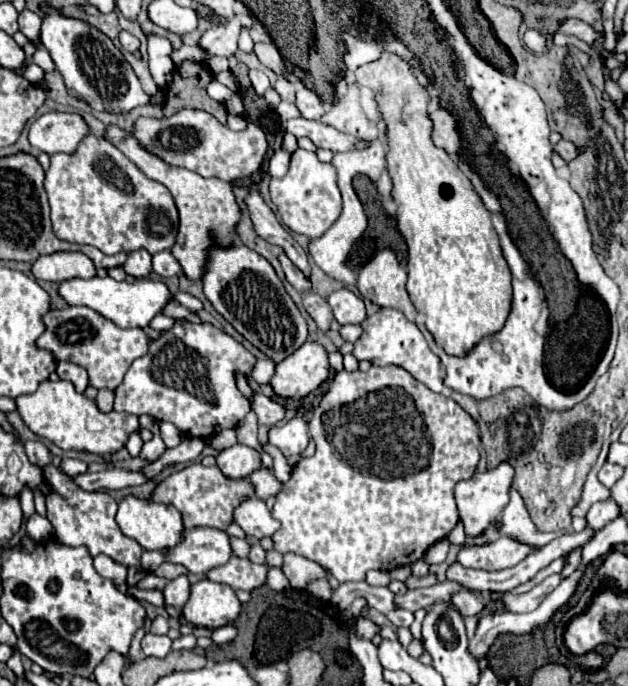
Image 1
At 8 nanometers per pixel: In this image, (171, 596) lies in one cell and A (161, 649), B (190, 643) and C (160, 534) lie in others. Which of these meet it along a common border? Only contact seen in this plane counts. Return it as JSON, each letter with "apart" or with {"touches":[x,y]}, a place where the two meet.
{"A":"apart","B":"apart","C":"apart"}

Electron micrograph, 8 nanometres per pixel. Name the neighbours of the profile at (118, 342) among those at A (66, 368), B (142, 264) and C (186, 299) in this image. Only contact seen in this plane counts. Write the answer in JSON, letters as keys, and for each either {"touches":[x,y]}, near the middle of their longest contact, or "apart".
{"A":{"touches":[80,366]},"B":"apart","C":"apart"}

